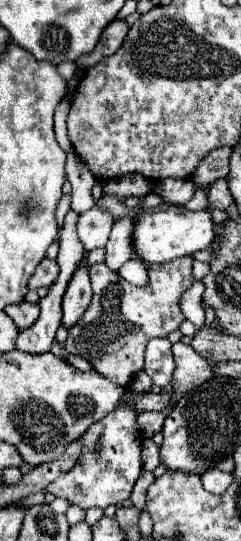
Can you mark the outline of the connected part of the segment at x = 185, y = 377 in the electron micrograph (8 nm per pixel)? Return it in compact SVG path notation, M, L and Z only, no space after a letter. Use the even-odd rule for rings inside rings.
M177 342L173 344L173 358L175 358L175 374L173 374L173 400L171 406L191 388L203 384L213 376L213 364L203 360L191 346Z

